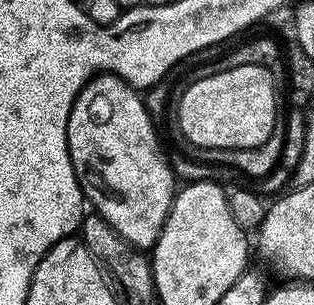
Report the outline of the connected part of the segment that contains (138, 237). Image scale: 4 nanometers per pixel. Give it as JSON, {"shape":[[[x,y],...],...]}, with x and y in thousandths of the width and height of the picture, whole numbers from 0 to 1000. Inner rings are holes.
{"shape":[[[322,243],[293,252],[248,305],[217,390],[217,502],[268,626],[271,659],[299,679],[303,705],[322,708],[401,793],[449,820],[497,810],[503,780],[529,741],[529,715],[548,685],[567,626],[567,590],[548,557],[538,515],[522,515],[510,459],[497,449],[500,410],[465,361],[449,305],[376,249]]]}

